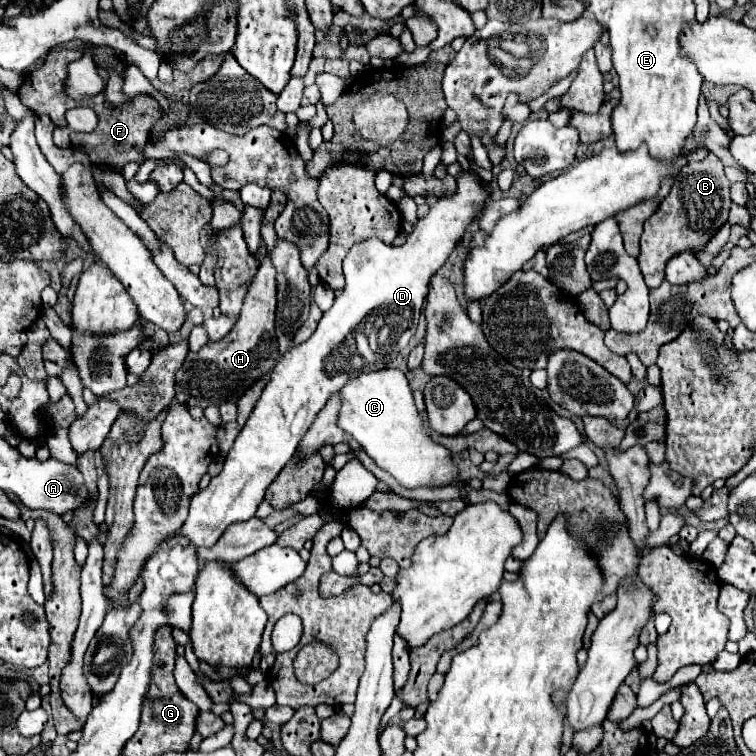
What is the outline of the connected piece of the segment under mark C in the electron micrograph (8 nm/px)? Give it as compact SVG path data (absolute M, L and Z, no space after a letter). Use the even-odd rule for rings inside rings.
M385 368L355 376L347 380L347 384L339 390L339 398L339 428L351 434L365 448L365 452L401 486L419 488L453 484L457 466L447 448L435 444L429 438L425 420L415 408L407 376L401 370Z

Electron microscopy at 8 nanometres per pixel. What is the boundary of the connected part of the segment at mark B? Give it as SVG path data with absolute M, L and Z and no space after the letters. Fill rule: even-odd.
M707 154L701 162L691 162L679 170L671 194L659 204L657 212L643 226L641 252L637 262L649 288L661 286L669 258L681 252L699 252L727 222L731 208L729 186L731 182L723 172L723 164L713 154Z

